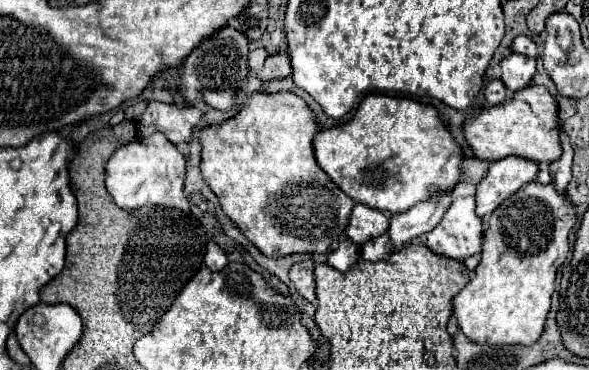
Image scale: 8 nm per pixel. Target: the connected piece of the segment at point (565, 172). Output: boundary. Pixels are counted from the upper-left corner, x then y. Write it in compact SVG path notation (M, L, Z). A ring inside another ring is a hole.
M561 133L561 143L563 143L563 155L561 159L553 161L549 165L549 173L553 177L553 185L555 185L555 191L559 193L565 193L565 187L569 185L569 179L571 179L571 159L573 159L573 149L569 145L569 139L567 135Z

